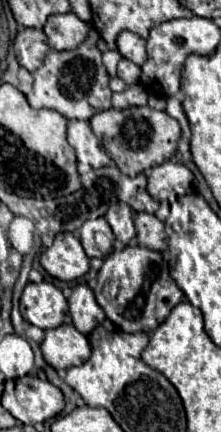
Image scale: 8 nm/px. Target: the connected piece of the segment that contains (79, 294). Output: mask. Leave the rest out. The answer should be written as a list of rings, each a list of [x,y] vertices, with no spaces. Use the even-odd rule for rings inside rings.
[[[78,285],[72,289],[72,295],[68,299],[70,305],[70,317],[72,317],[72,325],[82,333],[88,335],[96,325],[100,325],[104,321],[104,313],[100,309],[100,305],[94,299],[94,293],[88,285]]]

